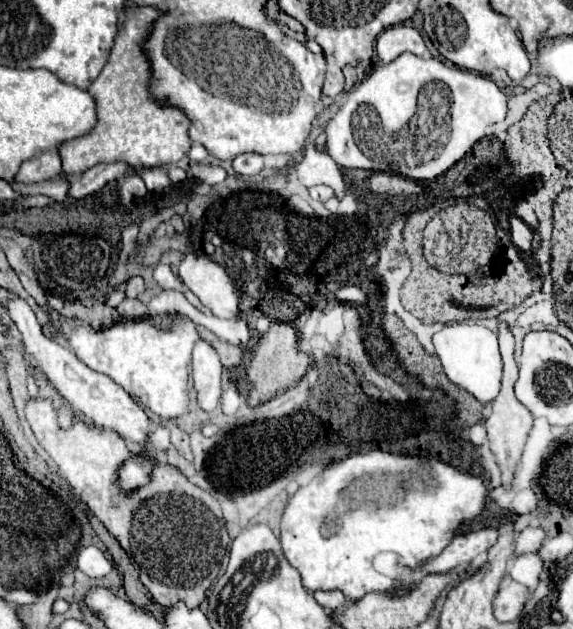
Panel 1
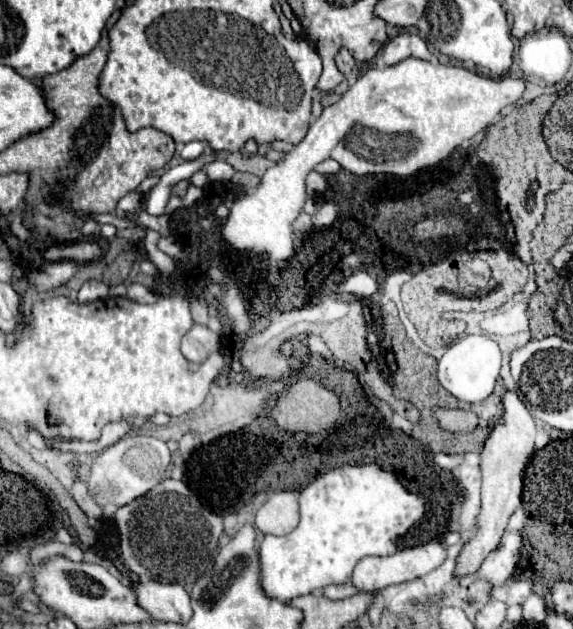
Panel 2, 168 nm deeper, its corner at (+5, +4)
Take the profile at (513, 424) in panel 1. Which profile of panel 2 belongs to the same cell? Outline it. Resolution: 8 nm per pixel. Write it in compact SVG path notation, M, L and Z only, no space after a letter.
M505 393L503 407L505 407L505 421L493 429L489 439L483 447L483 487L481 487L481 513L477 517L477 531L475 535L465 543L455 575L467 575L477 571L481 561L487 557L489 551L493 551L505 531L505 525L513 511L521 505L521 487L523 487L523 469L535 451L535 425L533 417L527 415L525 409L519 409L523 405L515 393Z

